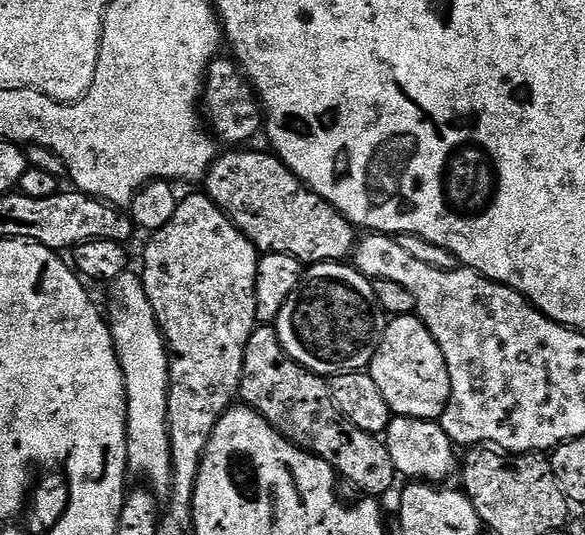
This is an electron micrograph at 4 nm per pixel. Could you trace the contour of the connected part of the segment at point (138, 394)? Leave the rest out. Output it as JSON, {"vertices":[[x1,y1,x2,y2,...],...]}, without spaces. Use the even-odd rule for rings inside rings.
{"vertices":[[138,273,121,275,110,290,109,325,127,389,127,468,134,477,136,474,144,478,148,482,144,483,156,495,163,496,171,488,171,445,167,423,171,360,167,340,153,312,153,304,149,304,149,296,145,296,143,279]]}

